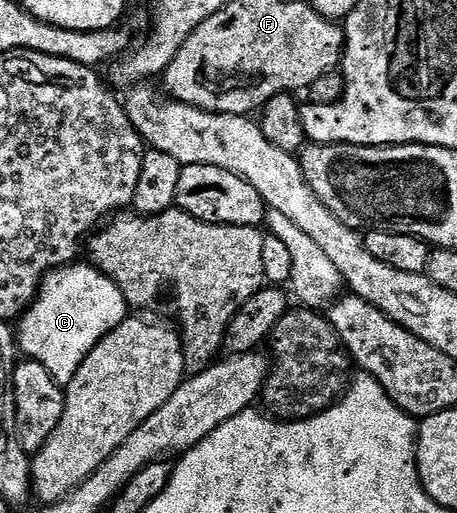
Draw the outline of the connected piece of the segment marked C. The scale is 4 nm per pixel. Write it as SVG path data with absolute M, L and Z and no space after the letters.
M70 263L60 269L53 270L44 281L41 282L37 300L25 310L20 318L21 333L19 329L19 349L28 360L38 361L46 371L62 387L68 387L75 371L83 363L83 359L100 341L107 336L127 316L125 297L121 289L110 277L104 277L92 264Z

